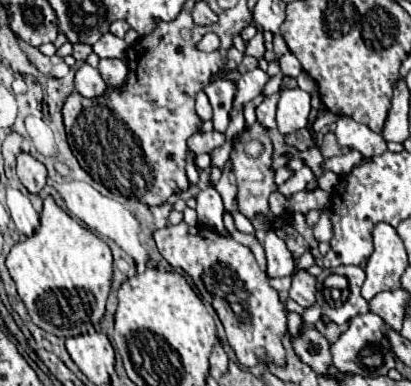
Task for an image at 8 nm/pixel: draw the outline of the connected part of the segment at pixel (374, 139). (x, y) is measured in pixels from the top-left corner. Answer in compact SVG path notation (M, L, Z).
M338 117L336 121L336 139L340 147L350 147L360 151L364 157L376 157L386 151L386 141L382 135L374 133L364 123L354 121L352 117Z

